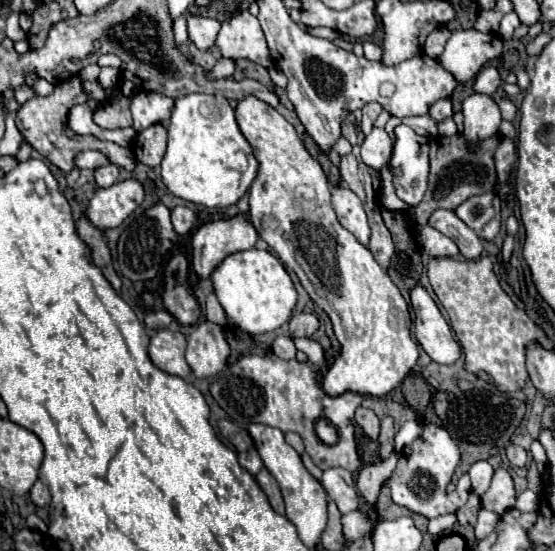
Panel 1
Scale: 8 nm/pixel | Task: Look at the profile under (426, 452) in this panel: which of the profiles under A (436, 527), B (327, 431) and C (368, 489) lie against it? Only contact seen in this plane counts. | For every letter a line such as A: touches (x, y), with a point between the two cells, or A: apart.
A: touches (441, 515)
B: apart
C: touches (394, 470)

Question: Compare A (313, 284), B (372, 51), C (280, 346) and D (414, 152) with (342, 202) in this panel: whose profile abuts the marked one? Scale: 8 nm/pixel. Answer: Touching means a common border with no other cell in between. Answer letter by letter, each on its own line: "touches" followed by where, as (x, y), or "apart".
A: touches (342, 224)
B: apart
C: apart
D: apart

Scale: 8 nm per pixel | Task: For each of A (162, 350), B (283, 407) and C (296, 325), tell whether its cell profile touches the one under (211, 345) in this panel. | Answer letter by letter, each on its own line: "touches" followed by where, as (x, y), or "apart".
A: touches (185, 357)
B: touches (219, 373)
C: apart

